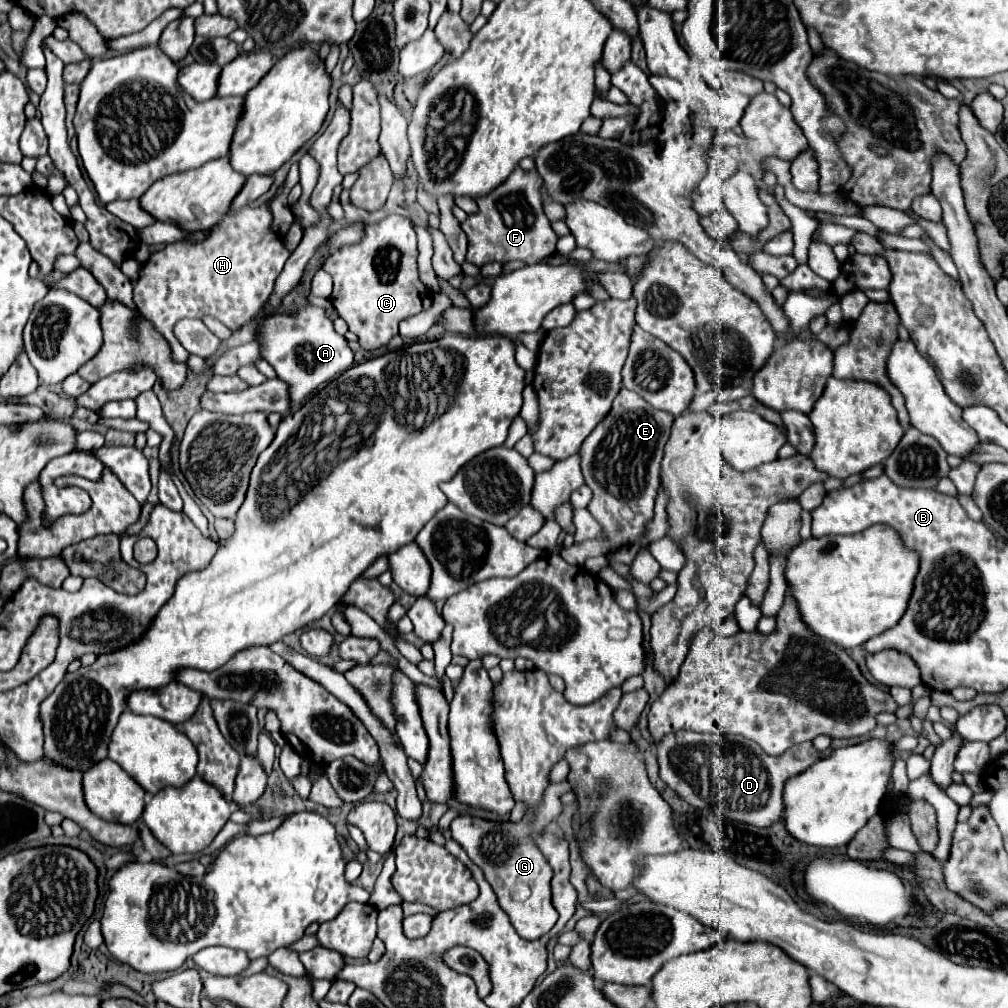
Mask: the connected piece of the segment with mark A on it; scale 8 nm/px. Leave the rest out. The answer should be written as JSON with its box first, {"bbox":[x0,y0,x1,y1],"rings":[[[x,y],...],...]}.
{"bbox":[258,306,354,410],"rings":[[[308,306],[300,308],[296,318],[288,314],[274,314],[258,326],[262,340],[262,356],[272,364],[278,378],[288,386],[290,410],[296,410],[310,400],[320,388],[336,380],[342,372],[352,368],[354,352],[344,336],[340,336],[332,320],[324,314],[324,308]]]}

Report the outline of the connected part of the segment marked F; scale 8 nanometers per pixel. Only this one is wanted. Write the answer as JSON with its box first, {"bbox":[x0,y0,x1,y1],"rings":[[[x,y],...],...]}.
{"bbox":[462,166,558,266],"rings":[[[516,166],[506,182],[494,188],[494,192],[480,196],[476,200],[478,212],[470,214],[462,222],[462,230],[468,236],[466,260],[476,266],[482,266],[486,262],[510,262],[510,260],[534,264],[550,254],[556,254],[558,236],[542,210],[540,188],[542,178],[538,176],[536,170],[522,170],[520,166]]]}

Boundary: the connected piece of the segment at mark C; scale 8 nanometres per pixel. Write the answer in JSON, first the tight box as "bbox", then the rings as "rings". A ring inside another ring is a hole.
{"bbox":[322,214,432,350],"rings":[[[390,214],[384,220],[370,224],[366,228],[366,236],[362,238],[360,244],[340,248],[322,266],[334,278],[334,292],[330,296],[330,302],[338,310],[338,316],[346,320],[348,330],[352,330],[358,336],[358,342],[362,348],[374,350],[374,348],[388,344],[390,338],[398,332],[398,322],[422,312],[424,306],[428,308],[432,304],[432,300],[428,296],[428,288],[418,278],[416,256],[418,256],[416,232],[412,228],[412,222],[404,216]]]}

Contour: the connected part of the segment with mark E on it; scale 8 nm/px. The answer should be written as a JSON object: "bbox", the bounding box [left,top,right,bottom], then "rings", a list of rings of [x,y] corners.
{"bbox":[562,388,680,564],"rings":[[[626,388],[620,390],[608,416],[594,428],[594,432],[590,432],[586,436],[580,450],[576,452],[580,458],[580,464],[582,464],[584,482],[592,490],[592,500],[588,502],[586,510],[600,524],[602,536],[594,538],[594,540],[586,540],[582,544],[574,544],[570,548],[564,548],[562,550],[564,560],[568,560],[570,564],[584,564],[584,560],[590,556],[608,556],[608,554],[616,552],[618,548],[638,544],[644,538],[646,524],[648,524],[648,520],[654,518],[654,498],[656,498],[656,490],[660,486],[660,460],[664,460],[664,457],[662,459],[664,444],[668,444],[666,440],[670,436],[670,426],[674,426],[676,418],[680,418],[680,416],[672,418],[670,414],[646,404],[646,400],[642,400],[638,394],[634,394]]]}

